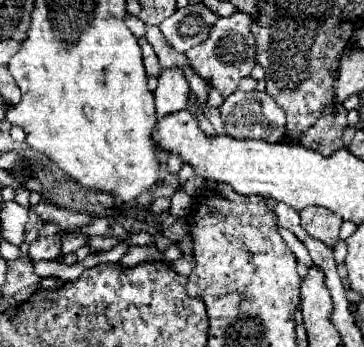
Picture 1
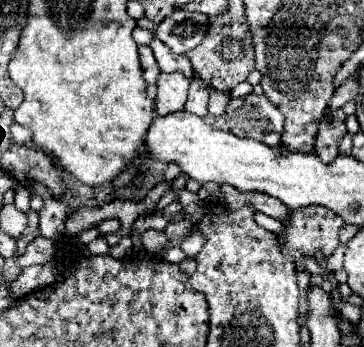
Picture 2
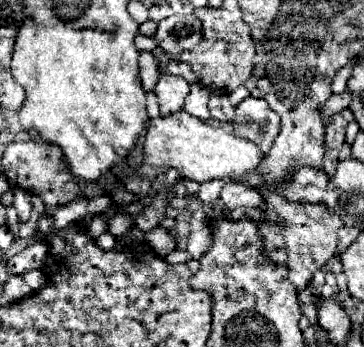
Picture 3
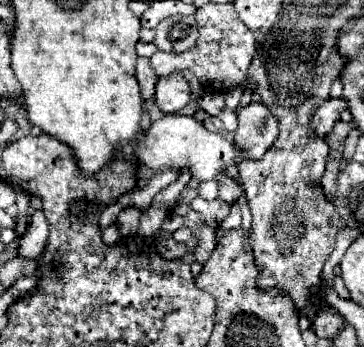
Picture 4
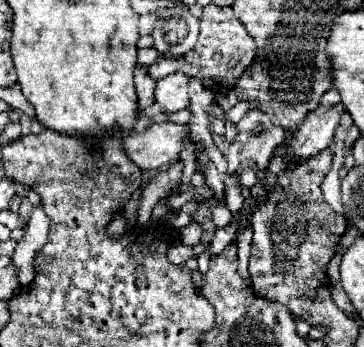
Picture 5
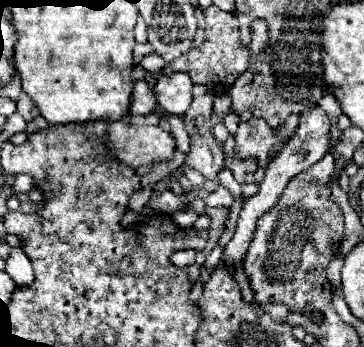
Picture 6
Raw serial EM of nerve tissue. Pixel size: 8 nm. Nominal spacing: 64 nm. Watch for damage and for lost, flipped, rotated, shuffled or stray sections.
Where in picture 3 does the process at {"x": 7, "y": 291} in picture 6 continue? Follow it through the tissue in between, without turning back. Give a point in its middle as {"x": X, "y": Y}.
{"x": 34, "y": 256}

